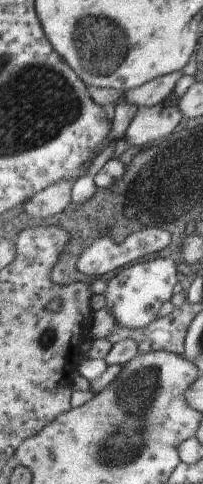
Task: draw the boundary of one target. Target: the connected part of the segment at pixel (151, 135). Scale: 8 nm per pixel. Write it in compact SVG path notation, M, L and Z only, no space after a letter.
M162 103L152 107L142 106L131 124L127 127L125 138L130 145L144 145L162 139L174 131L184 119L177 104Z

